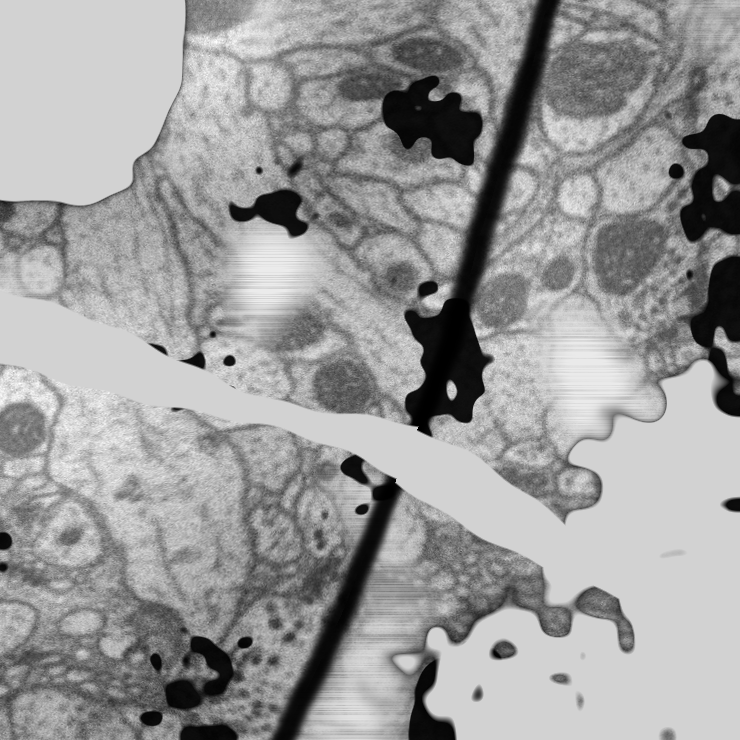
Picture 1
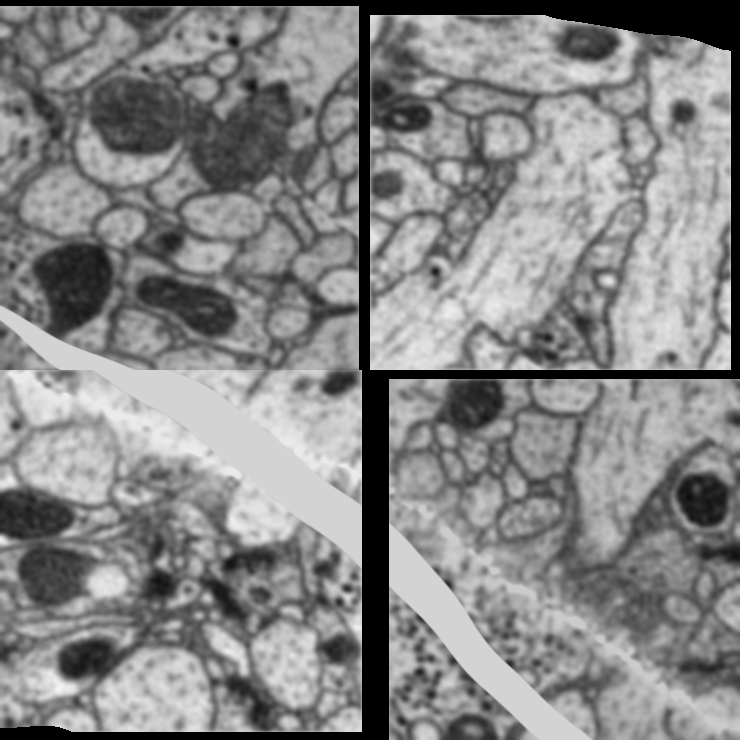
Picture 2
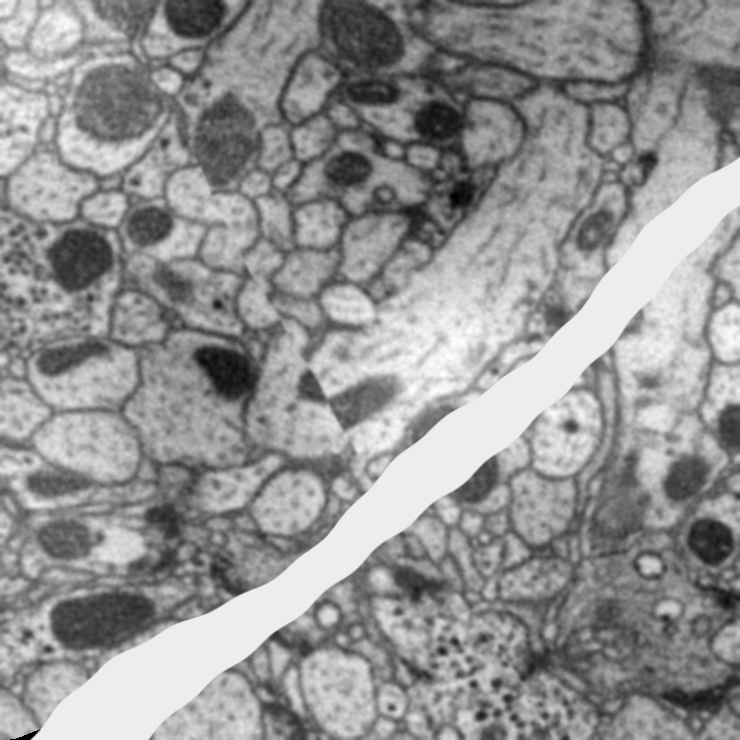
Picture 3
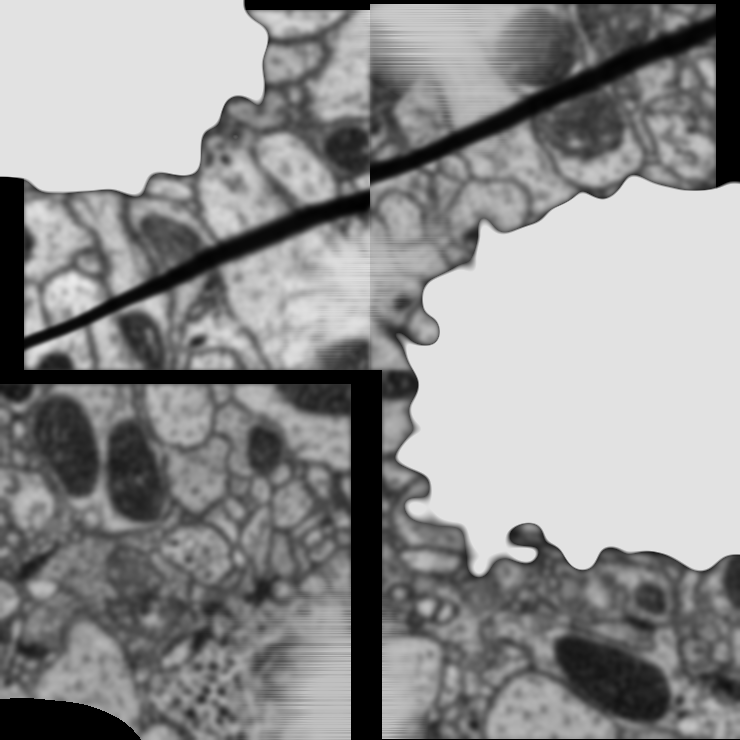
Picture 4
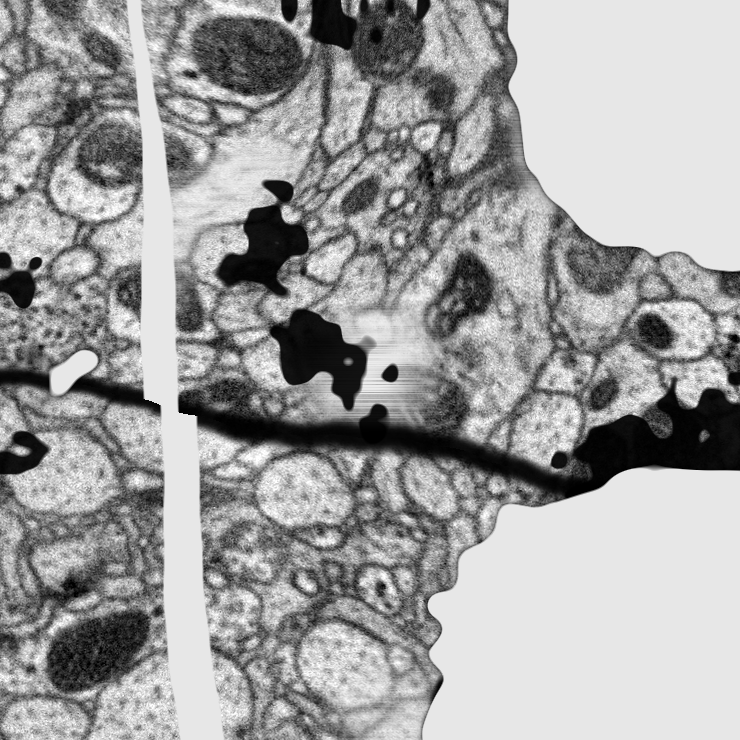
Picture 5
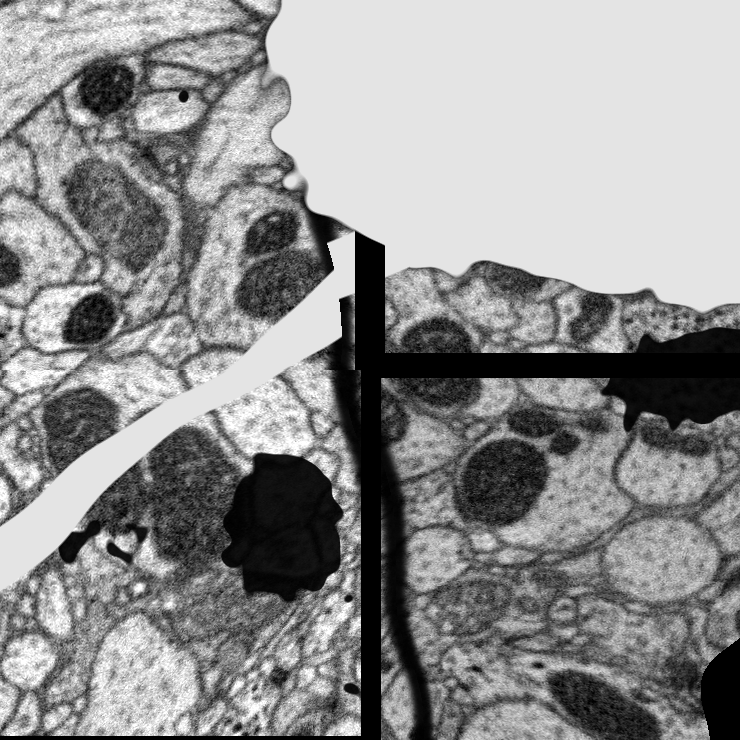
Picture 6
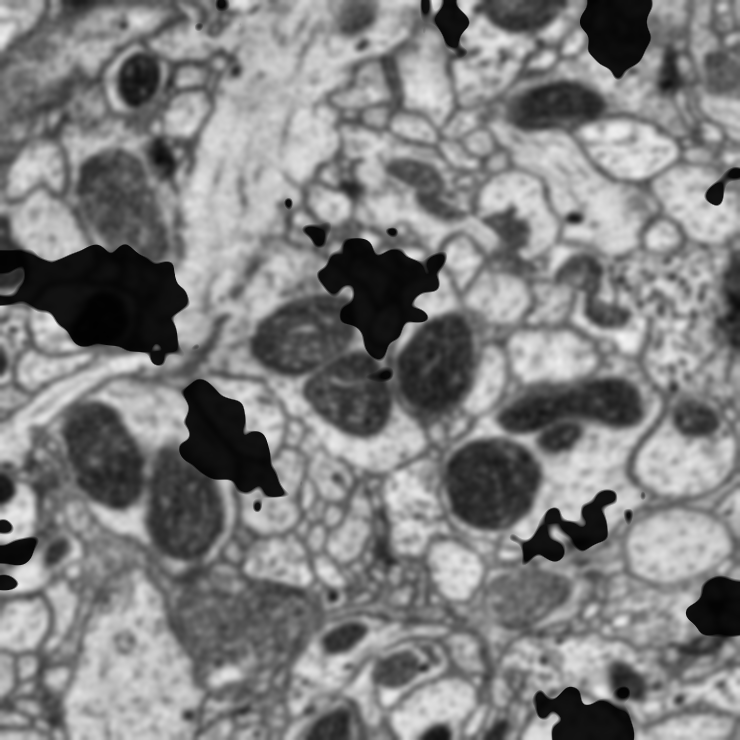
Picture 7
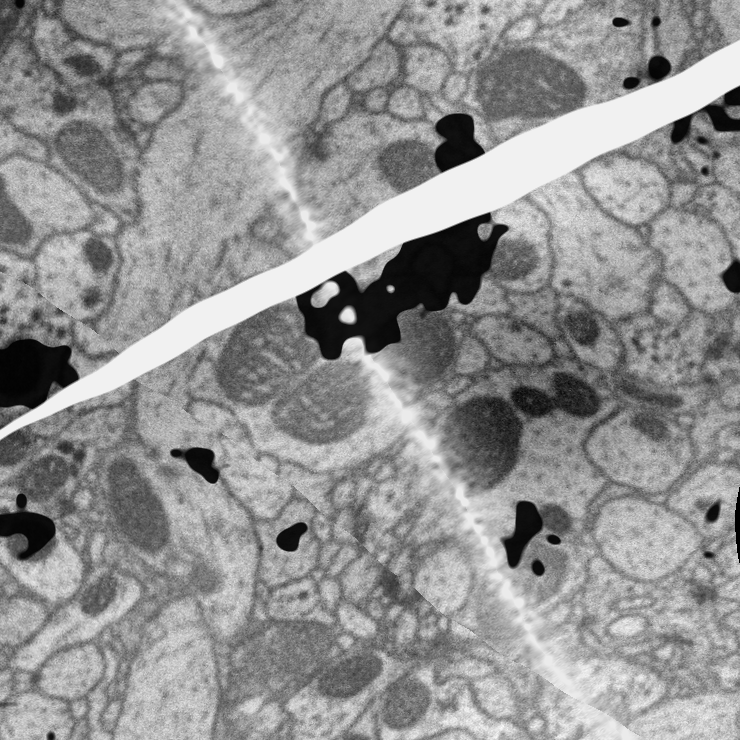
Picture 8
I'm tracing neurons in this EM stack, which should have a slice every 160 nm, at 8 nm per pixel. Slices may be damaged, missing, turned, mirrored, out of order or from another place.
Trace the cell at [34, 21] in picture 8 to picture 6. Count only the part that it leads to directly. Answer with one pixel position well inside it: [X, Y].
[108, 88]

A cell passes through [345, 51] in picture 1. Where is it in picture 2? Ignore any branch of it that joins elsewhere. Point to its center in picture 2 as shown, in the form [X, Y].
[472, 99]

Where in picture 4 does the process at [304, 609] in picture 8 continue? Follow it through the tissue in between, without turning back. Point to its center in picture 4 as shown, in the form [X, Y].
[201, 549]

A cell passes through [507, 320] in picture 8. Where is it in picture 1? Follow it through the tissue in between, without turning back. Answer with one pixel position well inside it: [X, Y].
[580, 317]

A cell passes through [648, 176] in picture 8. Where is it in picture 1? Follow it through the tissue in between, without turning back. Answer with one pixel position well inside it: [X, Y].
[599, 86]

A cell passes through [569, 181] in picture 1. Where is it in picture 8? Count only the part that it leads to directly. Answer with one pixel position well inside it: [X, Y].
[668, 306]

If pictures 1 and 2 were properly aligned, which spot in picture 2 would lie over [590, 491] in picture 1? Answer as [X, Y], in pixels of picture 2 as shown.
[80, 524]

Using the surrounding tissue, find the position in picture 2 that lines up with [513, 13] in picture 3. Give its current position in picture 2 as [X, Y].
[527, 31]

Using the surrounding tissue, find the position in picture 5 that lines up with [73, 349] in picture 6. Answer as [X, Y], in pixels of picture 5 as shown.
[658, 362]

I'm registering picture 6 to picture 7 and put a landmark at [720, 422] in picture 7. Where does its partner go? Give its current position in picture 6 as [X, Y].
[703, 450]

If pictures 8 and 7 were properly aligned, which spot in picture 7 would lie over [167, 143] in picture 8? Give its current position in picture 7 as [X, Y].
[202, 167]

